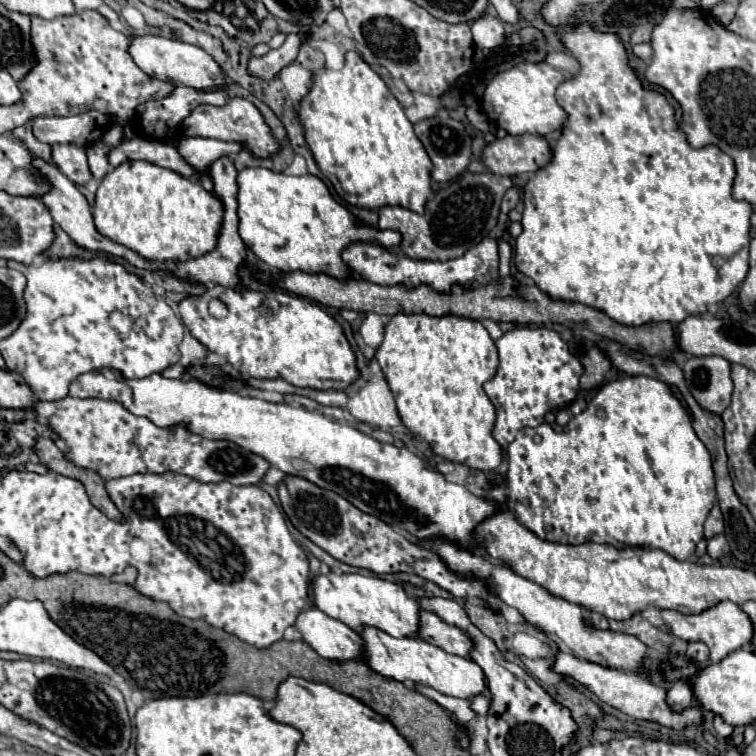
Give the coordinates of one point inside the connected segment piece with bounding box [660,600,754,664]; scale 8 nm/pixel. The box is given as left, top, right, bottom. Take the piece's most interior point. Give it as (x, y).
(724, 628)

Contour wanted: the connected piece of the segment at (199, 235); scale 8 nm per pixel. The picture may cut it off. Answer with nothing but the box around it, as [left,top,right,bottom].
[94,160,224,262]

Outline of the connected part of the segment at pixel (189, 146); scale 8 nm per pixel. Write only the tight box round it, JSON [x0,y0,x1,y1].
[178,138,242,172]

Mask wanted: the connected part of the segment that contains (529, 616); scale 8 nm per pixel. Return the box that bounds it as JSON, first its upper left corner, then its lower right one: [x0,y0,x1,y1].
[420,542,648,678]

